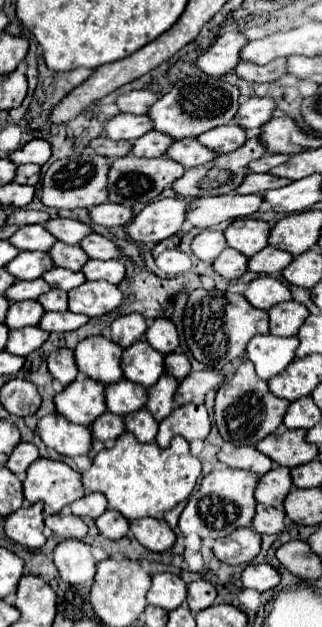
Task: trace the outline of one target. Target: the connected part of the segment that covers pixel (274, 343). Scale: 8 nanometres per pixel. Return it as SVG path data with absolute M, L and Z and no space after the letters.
M255 335L247 345L247 357L253 361L257 375L267 381L287 369L287 365L295 359L297 345L297 337Z

